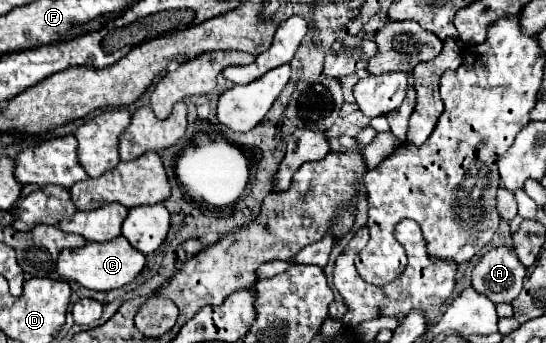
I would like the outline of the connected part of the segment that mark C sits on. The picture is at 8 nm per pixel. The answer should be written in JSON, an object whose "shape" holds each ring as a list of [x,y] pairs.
{"shape":[[[116,237],[104,243],[88,241],[84,247],[78,247],[78,249],[62,249],[58,255],[56,273],[62,279],[78,281],[86,289],[110,291],[110,289],[118,289],[130,283],[144,269],[144,263],[146,259],[140,251],[136,251],[124,237]]]}

